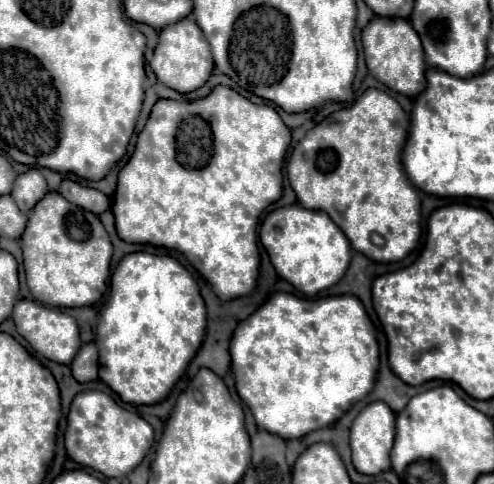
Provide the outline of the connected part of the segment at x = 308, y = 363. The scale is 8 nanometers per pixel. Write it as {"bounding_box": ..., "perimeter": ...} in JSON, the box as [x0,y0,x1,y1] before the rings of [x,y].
{"bounding_box":[230,292,378,439],"perimeter":[[[277,292],[236,327],[230,356],[238,395],[250,407],[256,425],[282,439],[300,439],[310,431],[336,423],[354,401],[370,393],[378,371],[374,326],[362,301],[354,295],[309,299]]]}

